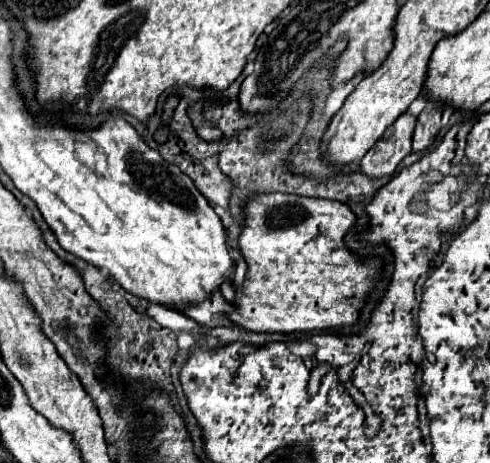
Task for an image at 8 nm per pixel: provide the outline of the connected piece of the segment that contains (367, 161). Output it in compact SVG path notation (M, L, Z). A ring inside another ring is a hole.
M402 114L392 126L388 126L380 140L362 158L360 172L368 178L392 176L398 164L410 154L414 124L414 116Z

